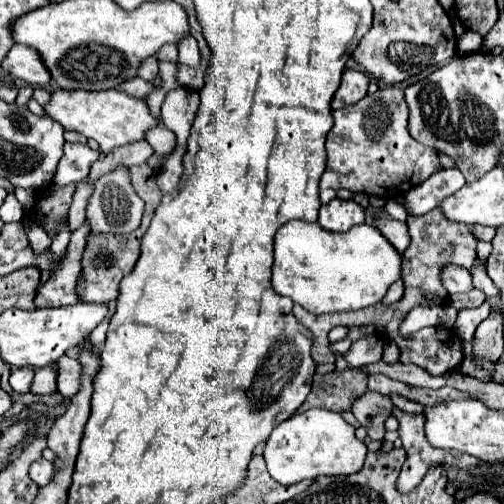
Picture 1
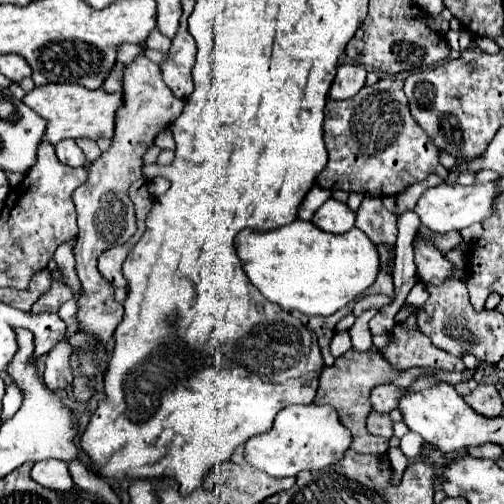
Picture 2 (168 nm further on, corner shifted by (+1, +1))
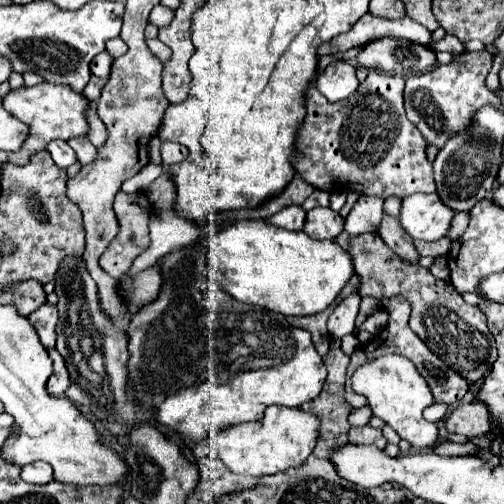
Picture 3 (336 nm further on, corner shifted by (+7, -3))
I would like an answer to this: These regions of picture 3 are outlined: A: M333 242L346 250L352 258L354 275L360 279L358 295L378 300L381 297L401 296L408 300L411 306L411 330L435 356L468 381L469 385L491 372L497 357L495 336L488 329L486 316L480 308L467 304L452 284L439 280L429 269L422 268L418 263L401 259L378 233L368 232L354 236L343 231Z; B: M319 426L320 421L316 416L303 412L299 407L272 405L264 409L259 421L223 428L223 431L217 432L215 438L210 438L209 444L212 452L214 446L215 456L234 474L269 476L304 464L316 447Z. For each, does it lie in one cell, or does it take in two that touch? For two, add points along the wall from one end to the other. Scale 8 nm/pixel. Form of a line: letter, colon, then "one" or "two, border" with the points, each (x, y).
A: one
B: one

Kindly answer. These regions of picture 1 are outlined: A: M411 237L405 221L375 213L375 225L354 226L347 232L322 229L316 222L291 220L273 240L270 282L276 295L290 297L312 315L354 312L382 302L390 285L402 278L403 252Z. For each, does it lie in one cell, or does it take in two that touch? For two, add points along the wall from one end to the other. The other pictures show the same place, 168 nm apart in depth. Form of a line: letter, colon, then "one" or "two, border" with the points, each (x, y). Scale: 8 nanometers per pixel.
A: two, border (374, 225), (382, 236), (401, 254)

